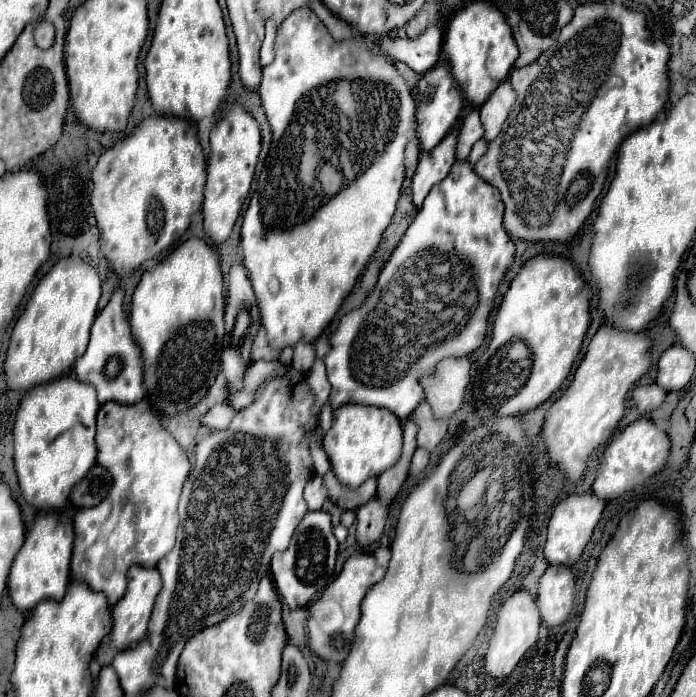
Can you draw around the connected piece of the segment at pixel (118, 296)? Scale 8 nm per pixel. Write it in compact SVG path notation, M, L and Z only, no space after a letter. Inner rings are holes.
M116 290L110 298L110 302L106 304L106 308L98 314L98 318L92 324L92 336L90 336L90 344L88 350L82 358L78 358L74 370L76 370L76 378L82 382L88 382L96 388L98 392L98 402L120 402L120 404L134 404L140 402L146 396L144 390L144 382L142 382L142 360L140 360L140 350L130 334L130 322L126 320L126 314L122 310L122 300L124 300L124 292ZM110 360L118 360L120 370L114 376L106 374L106 366Z

